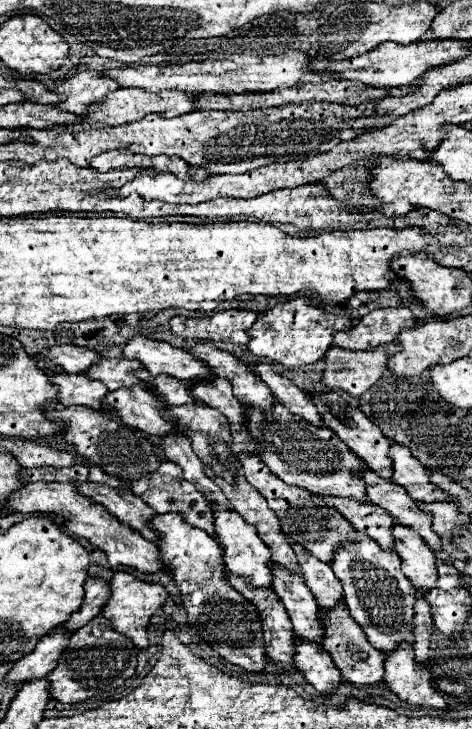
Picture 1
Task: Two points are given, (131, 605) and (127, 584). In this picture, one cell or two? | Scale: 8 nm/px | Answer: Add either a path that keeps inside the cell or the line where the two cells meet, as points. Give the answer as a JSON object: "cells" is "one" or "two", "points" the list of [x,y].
{"cells":"one","points":[[131,594]]}

